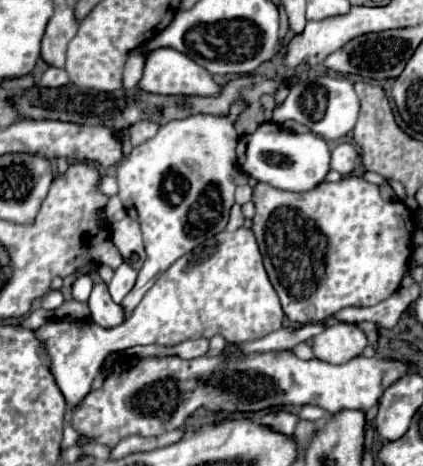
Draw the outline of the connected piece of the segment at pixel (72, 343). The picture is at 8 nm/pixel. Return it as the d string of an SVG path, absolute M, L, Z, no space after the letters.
M240 227L234 233L222 231L172 263L172 267L142 297L132 315L120 325L106 329L90 319L52 319L38 327L34 335L44 343L52 361L50 371L64 395L66 407L72 409L88 395L92 379L100 371L108 353L150 343L172 347L186 339L214 335L222 335L228 343L246 343L280 329L282 319L284 311L272 283L268 281L256 237L250 229Z

